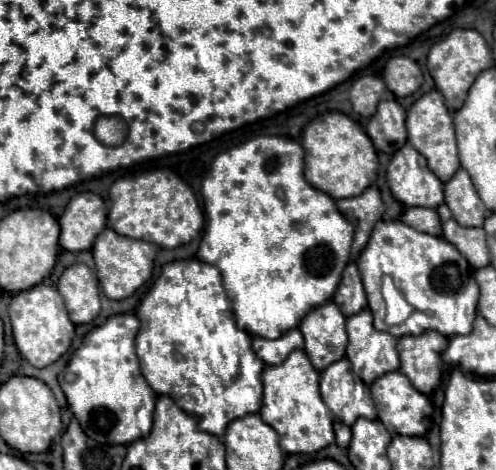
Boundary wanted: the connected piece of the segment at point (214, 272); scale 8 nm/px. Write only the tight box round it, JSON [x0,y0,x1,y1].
[135,258,265,436]

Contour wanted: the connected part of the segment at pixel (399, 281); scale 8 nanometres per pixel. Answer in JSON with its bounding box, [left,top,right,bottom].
[357,220,479,338]

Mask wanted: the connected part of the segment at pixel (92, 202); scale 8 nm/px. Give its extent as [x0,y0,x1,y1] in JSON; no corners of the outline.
[59,192,107,252]

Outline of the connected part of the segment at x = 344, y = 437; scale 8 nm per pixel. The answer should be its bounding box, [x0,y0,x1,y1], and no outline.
[333,420,351,448]

